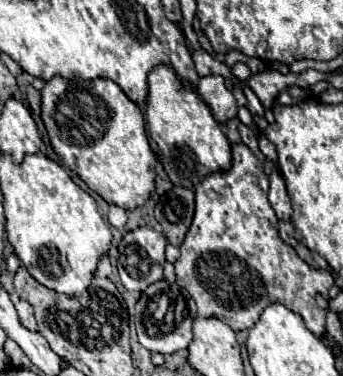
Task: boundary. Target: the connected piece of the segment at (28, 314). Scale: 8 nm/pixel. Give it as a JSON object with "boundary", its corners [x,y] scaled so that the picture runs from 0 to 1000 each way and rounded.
{"boundary":[[[47,798],[47,824],[52,824],[52,846],[58,856],[82,872],[82,878],[105,878],[105,851],[93,835],[93,814],[76,798]]]}

